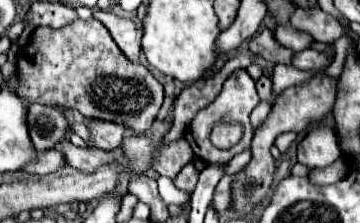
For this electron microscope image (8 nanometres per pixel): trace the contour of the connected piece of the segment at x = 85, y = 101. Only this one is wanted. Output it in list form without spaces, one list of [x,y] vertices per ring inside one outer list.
[[[75,20],[73,24],[53,30],[47,26],[39,26],[31,40],[27,42],[25,48],[19,52],[17,60],[17,70],[21,76],[21,86],[19,94],[29,100],[29,102],[39,102],[39,104],[49,104],[49,106],[65,106],[65,108],[77,108],[83,116],[89,118],[101,118],[101,120],[111,120],[125,124],[127,128],[133,128],[135,134],[143,134],[149,130],[153,124],[161,104],[163,104],[163,84],[143,66],[129,62],[115,40],[111,38],[109,30],[97,20]]]

